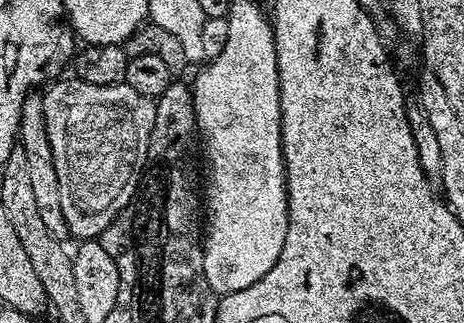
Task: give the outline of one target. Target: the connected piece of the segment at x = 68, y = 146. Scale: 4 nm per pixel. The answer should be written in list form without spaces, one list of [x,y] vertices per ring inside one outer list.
[[[68,76],[53,82],[46,87],[47,94],[44,93],[42,99],[59,190],[70,201],[71,198],[75,201],[77,209],[95,217],[72,217],[69,230],[72,235],[76,234],[76,239],[95,240],[136,193],[153,132],[155,103],[129,88],[126,81],[98,86]]]

